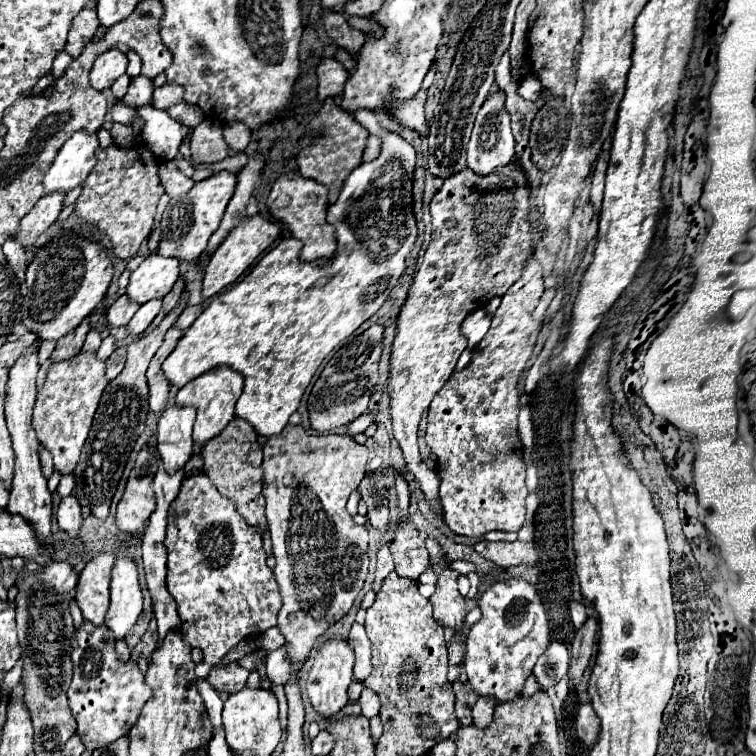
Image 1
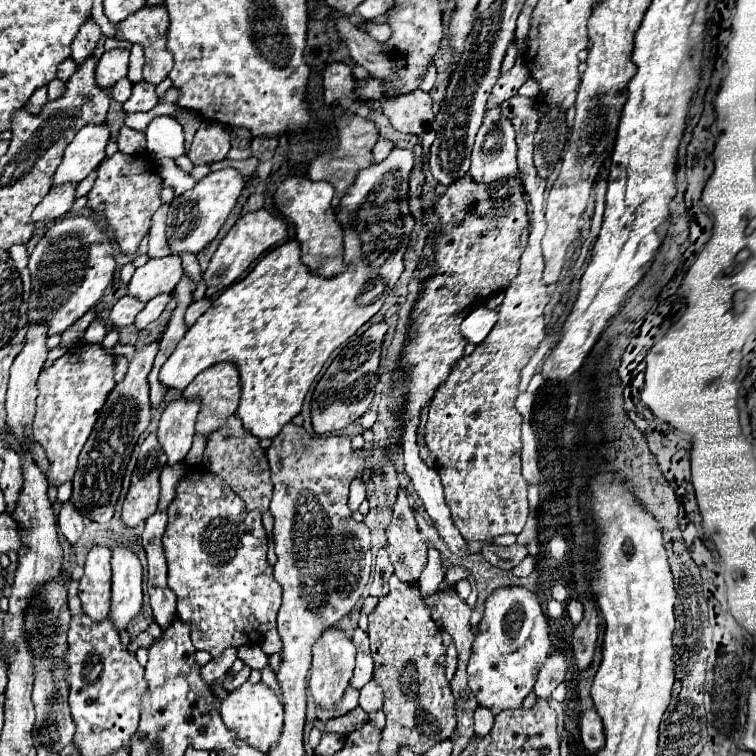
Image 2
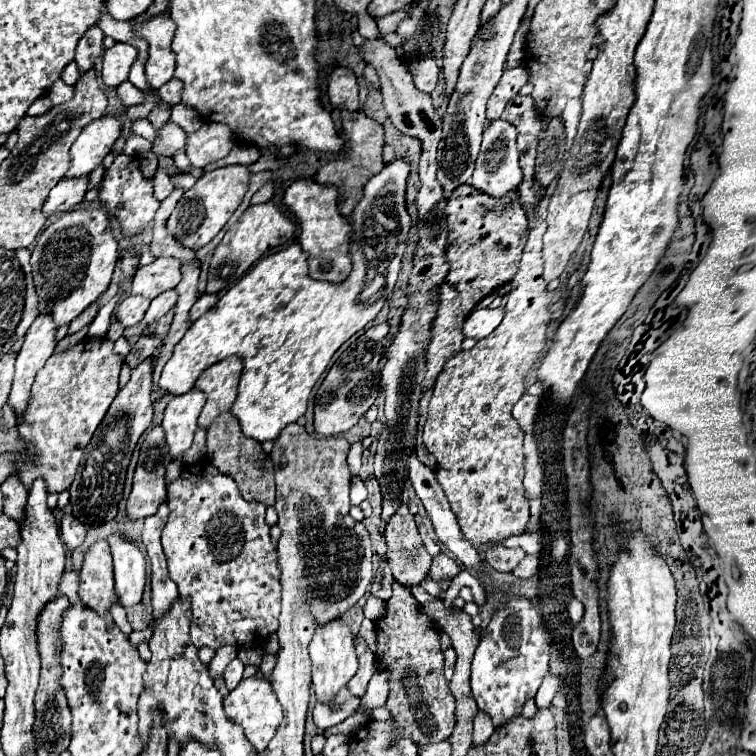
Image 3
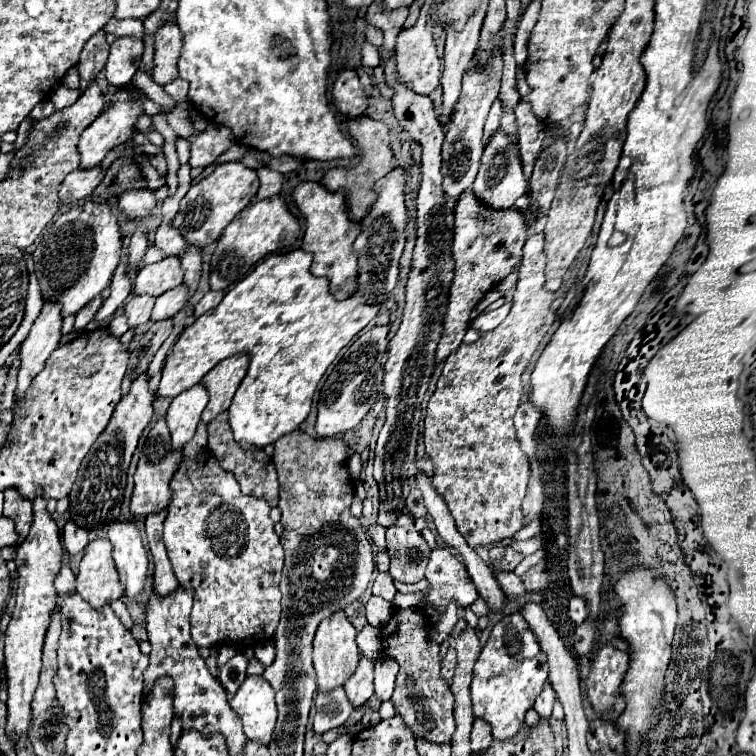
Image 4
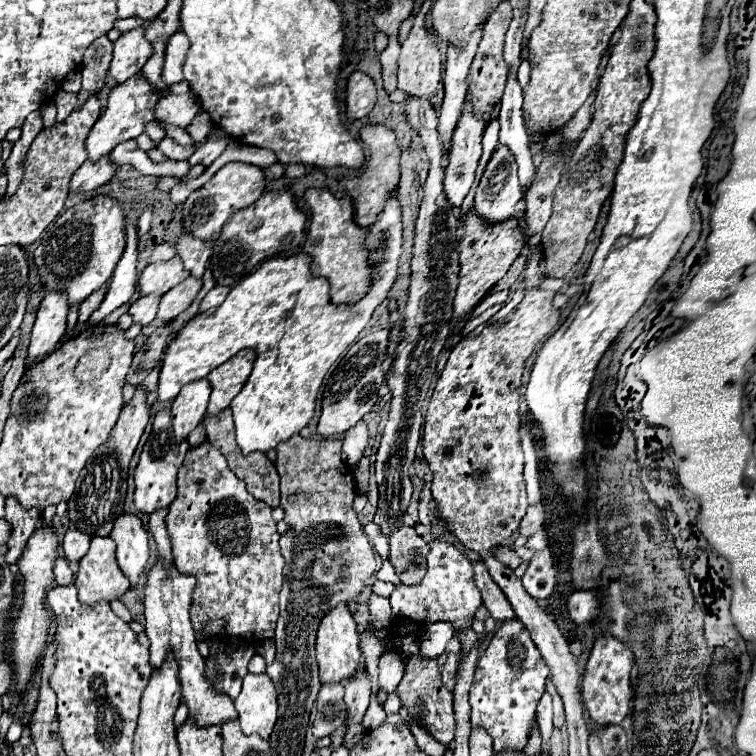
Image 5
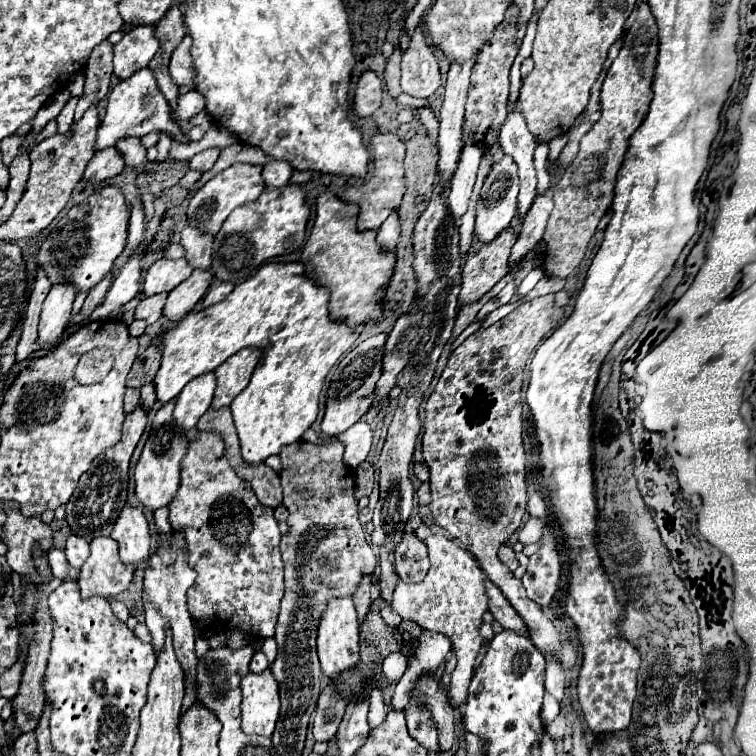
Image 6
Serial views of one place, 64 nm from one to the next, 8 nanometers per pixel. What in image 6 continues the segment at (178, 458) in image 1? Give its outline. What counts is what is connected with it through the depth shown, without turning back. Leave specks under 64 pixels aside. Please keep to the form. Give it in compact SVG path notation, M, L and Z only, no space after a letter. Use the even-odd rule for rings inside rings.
M214 374L198 376L184 386L182 394L176 398L174 408L174 420L180 432L196 428L200 416L210 408L214 388L216 388Z

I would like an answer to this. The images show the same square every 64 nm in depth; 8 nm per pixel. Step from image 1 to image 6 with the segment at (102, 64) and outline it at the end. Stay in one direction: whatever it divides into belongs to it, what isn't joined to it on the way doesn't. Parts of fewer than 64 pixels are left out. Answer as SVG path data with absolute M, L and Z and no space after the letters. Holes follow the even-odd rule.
M154 26L132 28L114 46L114 74L120 80L128 80L134 72L146 68L158 52L158 40L152 32Z

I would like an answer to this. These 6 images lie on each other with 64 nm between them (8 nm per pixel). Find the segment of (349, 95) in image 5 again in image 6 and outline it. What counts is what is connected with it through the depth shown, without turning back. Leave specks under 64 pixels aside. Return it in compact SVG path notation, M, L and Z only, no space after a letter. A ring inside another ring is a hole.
M364 72L358 82L356 82L356 90L354 90L354 114L364 118L364 116L372 116L382 100L382 82L374 72Z

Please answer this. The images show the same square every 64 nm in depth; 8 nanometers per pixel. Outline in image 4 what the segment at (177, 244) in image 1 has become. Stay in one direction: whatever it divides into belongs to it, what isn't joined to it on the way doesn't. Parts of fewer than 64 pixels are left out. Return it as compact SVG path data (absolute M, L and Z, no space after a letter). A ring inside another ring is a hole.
M226 162L220 164L210 176L200 178L198 184L194 184L188 194L180 202L180 212L174 218L174 228L180 230L182 238L188 244L196 244L204 248L212 240L216 240L222 230L230 224L230 220L246 208L246 204L252 200L252 196L258 192L258 176L256 170L240 164L240 162Z

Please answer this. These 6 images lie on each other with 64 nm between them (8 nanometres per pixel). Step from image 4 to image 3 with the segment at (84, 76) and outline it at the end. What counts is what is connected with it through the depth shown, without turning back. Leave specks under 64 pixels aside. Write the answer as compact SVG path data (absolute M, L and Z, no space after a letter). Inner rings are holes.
M98 26L88 28L88 32L80 38L80 42L76 46L76 58L74 58L80 72L86 72L88 68L94 66L96 58L104 50L102 40L104 40L104 34L102 34L102 30Z

